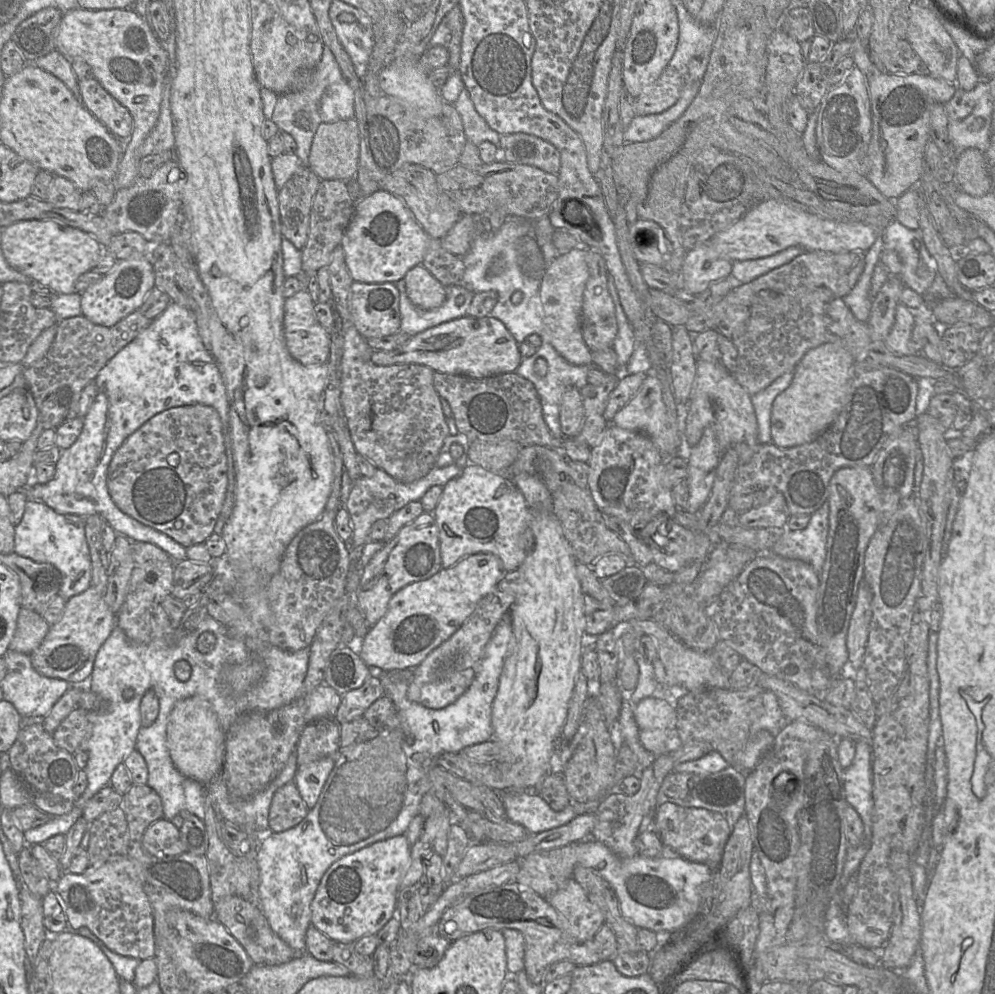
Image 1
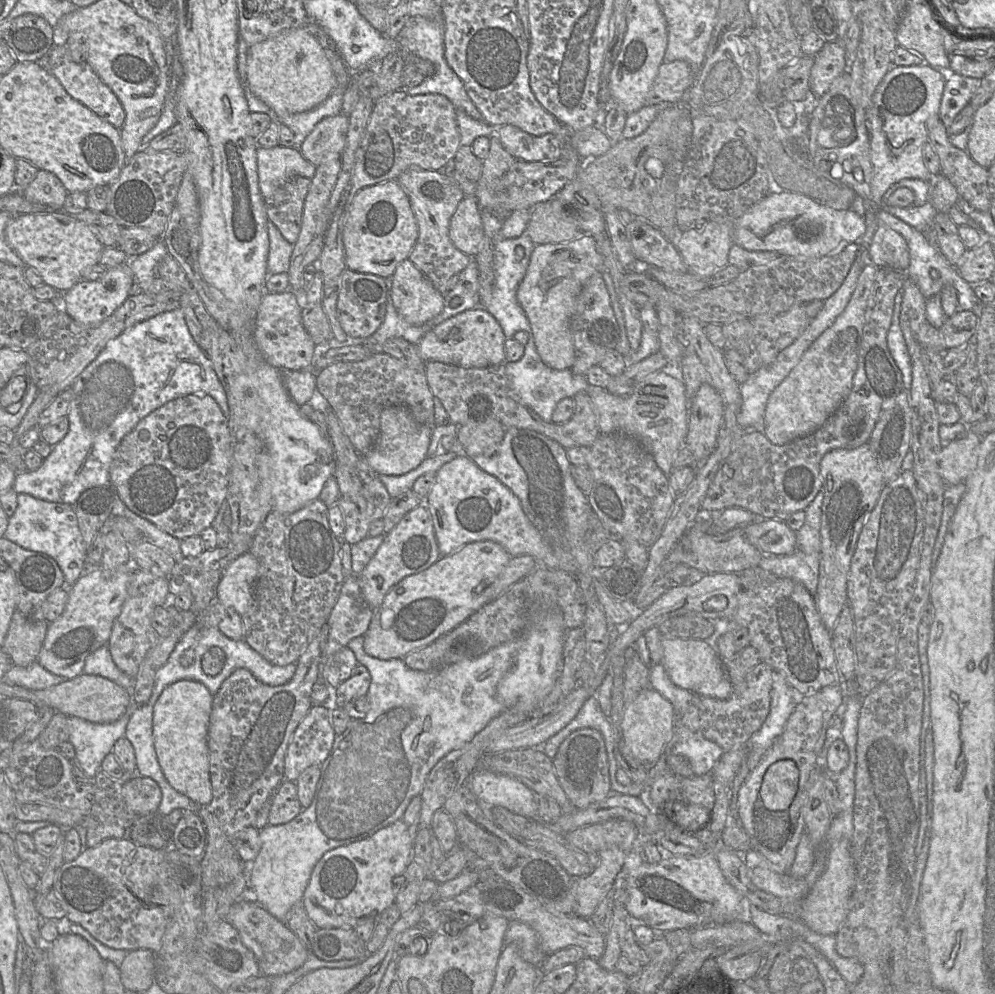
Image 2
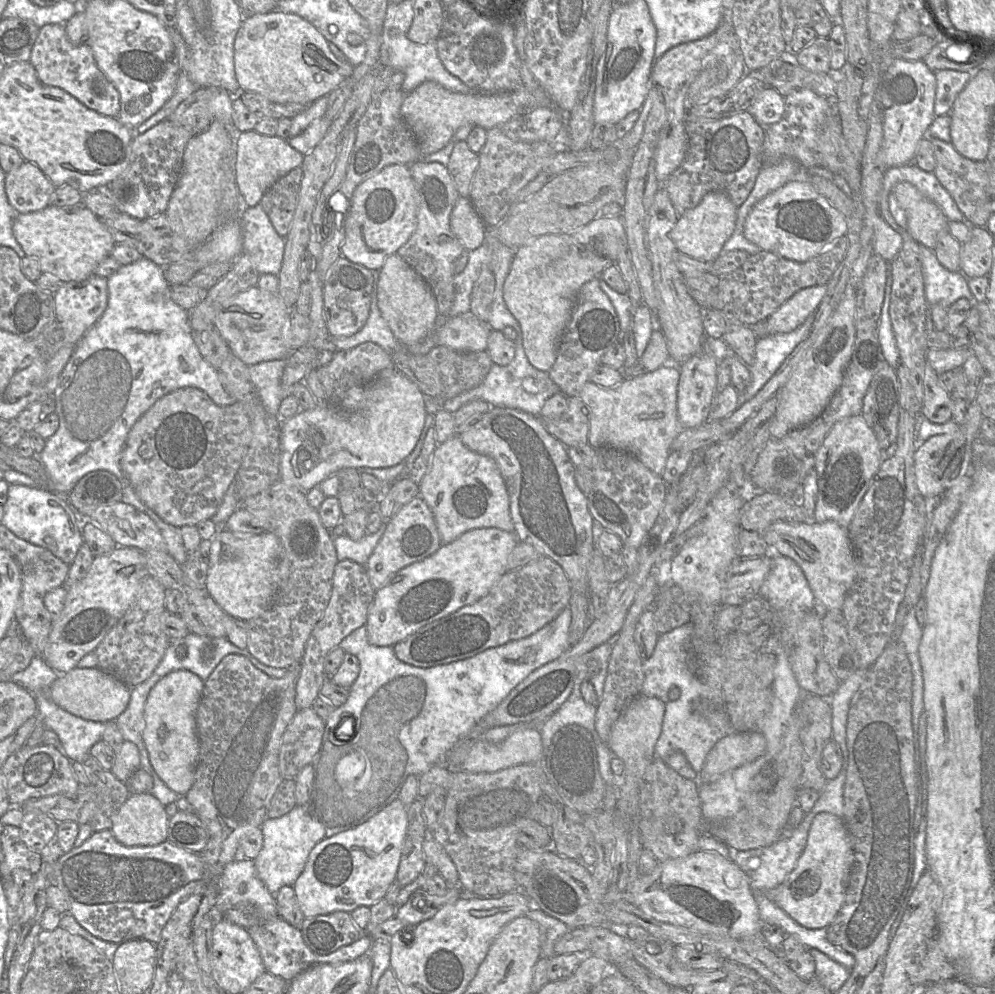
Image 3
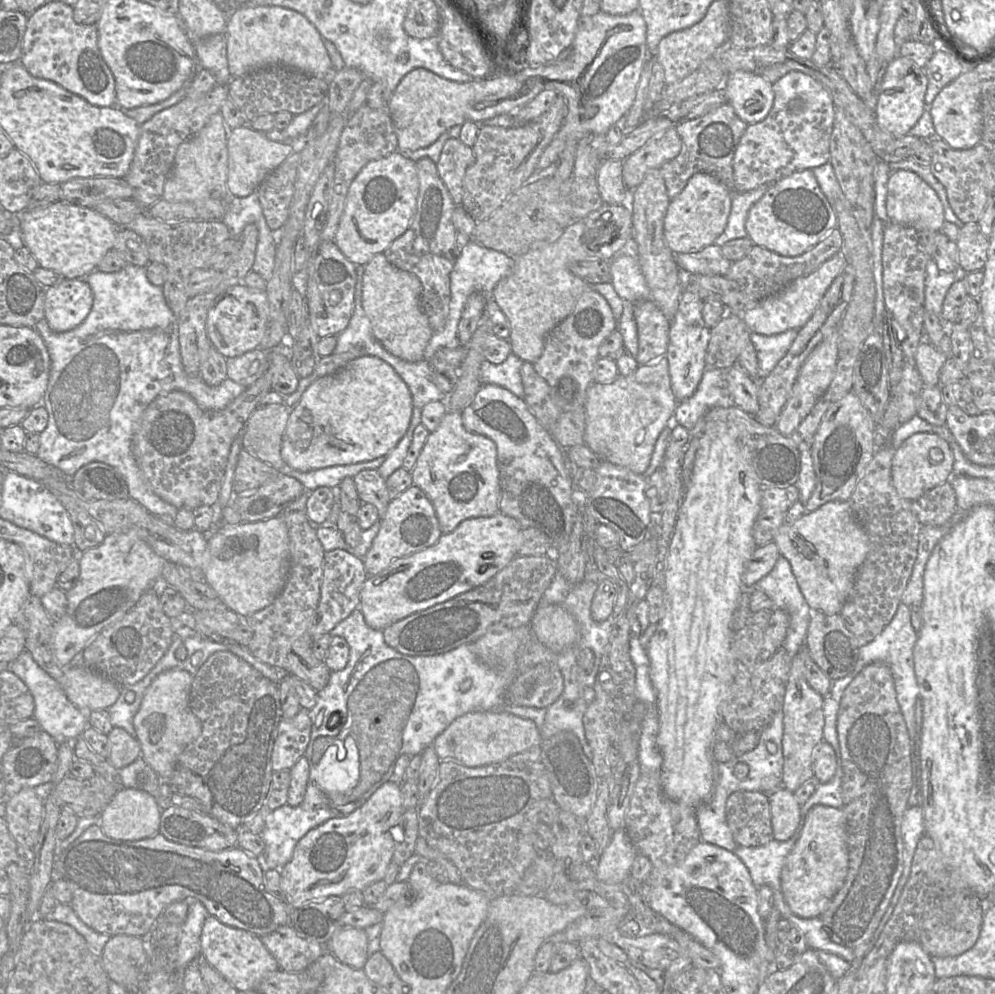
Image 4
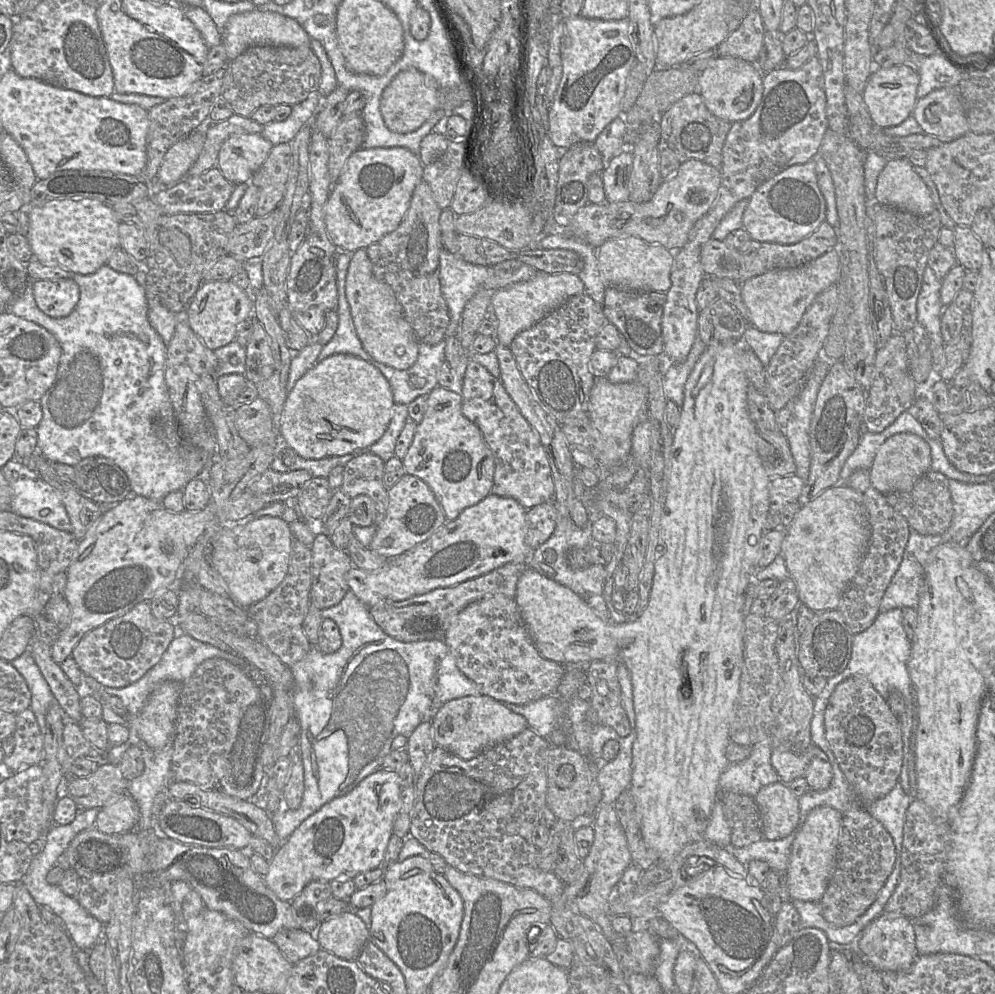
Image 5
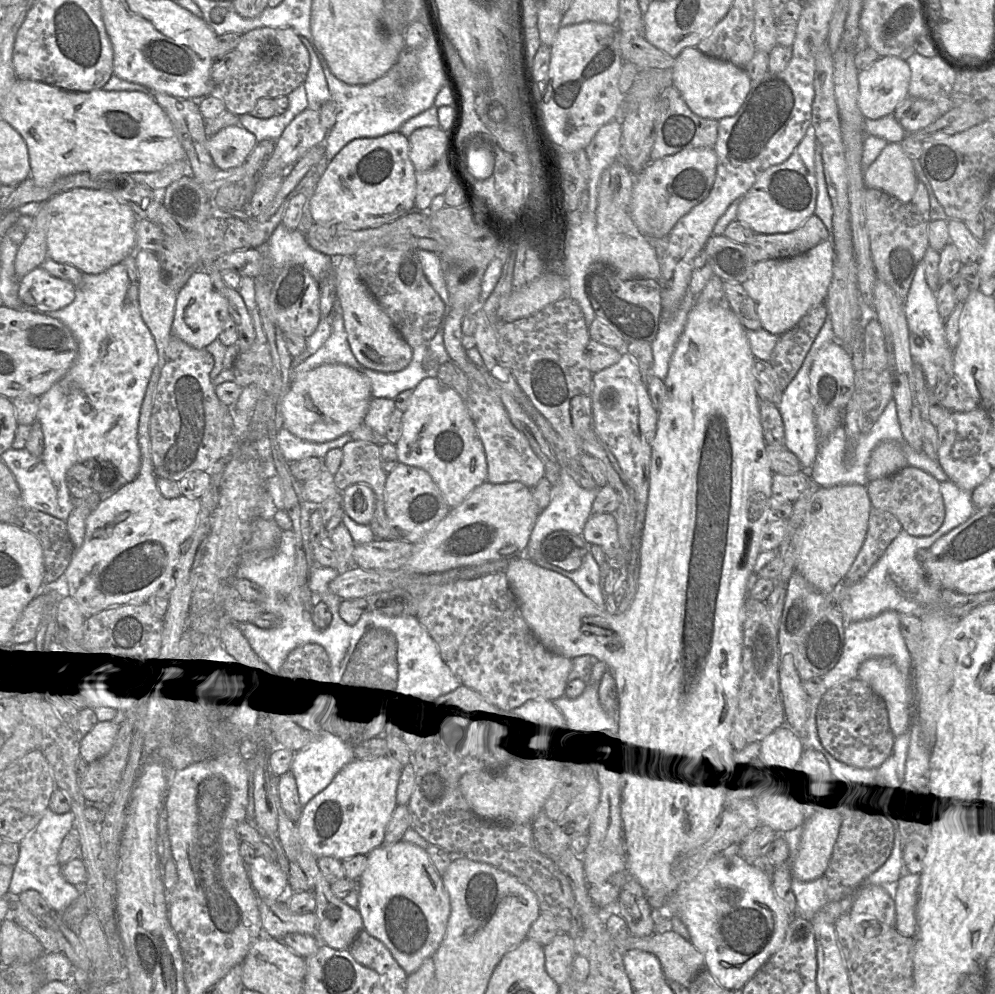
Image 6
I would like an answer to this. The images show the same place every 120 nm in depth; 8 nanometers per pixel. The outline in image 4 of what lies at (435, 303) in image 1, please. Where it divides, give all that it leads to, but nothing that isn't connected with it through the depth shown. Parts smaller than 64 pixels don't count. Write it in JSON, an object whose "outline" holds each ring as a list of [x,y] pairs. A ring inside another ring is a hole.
{"outline":[[[376,254],[365,266],[362,280],[362,306],[368,316],[376,339],[393,355],[417,362],[424,358],[424,350],[432,336],[427,315],[421,308],[422,284],[414,274],[393,266],[383,255]]]}

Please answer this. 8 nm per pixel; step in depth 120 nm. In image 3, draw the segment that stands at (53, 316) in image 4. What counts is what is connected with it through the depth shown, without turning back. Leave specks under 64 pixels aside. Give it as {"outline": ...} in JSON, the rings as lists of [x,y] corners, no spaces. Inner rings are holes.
{"outline":[[[92,275],[82,281],[62,283],[53,299],[55,318],[65,333],[64,345],[75,345],[107,307],[107,278]]]}

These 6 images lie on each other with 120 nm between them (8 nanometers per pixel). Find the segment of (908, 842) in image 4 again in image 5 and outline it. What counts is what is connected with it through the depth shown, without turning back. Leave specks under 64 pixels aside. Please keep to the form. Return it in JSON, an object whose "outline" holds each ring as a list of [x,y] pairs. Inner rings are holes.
{"outline":[[[900,785],[895,786],[886,796],[867,805],[869,813],[876,818],[891,835],[901,857],[903,830],[906,811],[912,801]]]}

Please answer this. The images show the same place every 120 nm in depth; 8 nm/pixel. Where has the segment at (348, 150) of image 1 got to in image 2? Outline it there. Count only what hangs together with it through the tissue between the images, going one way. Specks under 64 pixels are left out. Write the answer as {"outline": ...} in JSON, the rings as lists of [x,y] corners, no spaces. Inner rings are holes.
{"outline":[[[339,114],[322,119],[305,138],[299,150],[313,166],[340,158],[346,144],[348,115]]]}

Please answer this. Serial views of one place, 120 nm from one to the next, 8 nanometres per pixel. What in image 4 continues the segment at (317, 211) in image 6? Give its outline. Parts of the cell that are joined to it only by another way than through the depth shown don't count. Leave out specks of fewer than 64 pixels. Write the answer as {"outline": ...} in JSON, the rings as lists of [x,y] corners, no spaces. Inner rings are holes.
{"outline":[[[397,151],[367,163],[354,178],[347,192],[334,241],[341,253],[355,265],[366,265],[376,254],[383,253],[408,229],[416,211],[418,191],[416,163]]]}

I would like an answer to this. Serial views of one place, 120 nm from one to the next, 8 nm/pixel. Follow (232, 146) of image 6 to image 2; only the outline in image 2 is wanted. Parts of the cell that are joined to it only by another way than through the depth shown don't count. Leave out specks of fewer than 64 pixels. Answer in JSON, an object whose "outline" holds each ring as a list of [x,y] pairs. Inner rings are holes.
{"outline":[[[277,145],[272,148],[257,148],[257,169],[260,192],[265,200],[293,177],[302,176],[311,180],[316,167],[306,160],[296,147]]]}

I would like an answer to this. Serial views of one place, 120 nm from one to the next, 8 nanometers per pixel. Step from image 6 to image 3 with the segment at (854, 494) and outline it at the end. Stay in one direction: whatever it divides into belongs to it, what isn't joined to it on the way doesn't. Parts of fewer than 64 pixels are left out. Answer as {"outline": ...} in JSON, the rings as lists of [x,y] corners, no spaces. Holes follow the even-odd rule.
{"outline":[[[777,521],[764,533],[768,554],[779,552],[795,561],[805,574],[816,601],[825,610],[841,610],[856,577],[857,567],[848,529],[834,521],[790,524]]]}

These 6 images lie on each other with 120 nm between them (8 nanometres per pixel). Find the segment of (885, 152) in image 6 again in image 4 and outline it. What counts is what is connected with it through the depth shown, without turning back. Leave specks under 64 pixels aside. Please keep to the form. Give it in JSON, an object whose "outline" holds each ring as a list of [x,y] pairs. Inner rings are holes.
{"outline":[[[909,170],[893,171],[888,179],[886,209],[891,222],[941,232],[944,209],[936,192],[916,173]]]}

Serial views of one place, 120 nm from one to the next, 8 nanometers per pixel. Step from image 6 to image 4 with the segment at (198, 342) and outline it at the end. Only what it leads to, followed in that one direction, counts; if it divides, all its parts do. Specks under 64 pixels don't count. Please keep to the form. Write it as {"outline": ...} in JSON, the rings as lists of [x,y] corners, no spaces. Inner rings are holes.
{"outline":[[[244,284],[230,287],[216,300],[208,312],[207,335],[214,347],[225,357],[232,358],[257,349],[269,321],[269,304],[265,291],[253,290]]]}

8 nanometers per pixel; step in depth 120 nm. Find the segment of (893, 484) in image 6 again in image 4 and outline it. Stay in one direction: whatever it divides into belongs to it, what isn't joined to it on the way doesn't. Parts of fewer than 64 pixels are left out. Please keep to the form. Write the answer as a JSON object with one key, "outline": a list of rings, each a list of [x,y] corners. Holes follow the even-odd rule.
{"outline":[[[949,481],[935,486],[911,501],[912,511],[921,526],[939,526],[950,520],[956,509],[956,496]]]}

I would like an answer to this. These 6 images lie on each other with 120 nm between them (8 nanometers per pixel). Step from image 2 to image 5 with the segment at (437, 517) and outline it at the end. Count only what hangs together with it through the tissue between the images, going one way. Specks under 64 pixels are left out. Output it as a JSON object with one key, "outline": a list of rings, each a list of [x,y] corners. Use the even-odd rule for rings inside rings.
{"outline":[[[440,385],[427,398],[423,420],[417,424],[413,442],[402,460],[407,473],[423,480],[437,498],[446,520],[455,519],[465,508],[473,506],[492,492],[495,462],[492,451],[479,428],[462,412],[462,395]]]}

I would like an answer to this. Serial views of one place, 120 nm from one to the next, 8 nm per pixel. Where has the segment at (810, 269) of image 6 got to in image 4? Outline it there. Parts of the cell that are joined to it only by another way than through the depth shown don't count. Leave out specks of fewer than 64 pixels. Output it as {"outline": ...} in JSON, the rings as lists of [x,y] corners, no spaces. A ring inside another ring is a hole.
{"outline":[[[838,252],[812,273],[797,278],[777,294],[760,301],[753,308],[744,311],[742,317],[748,329],[751,332],[762,335],[774,335],[787,330],[800,329],[811,318],[825,292],[843,271],[845,265],[845,256]]]}

